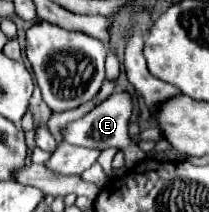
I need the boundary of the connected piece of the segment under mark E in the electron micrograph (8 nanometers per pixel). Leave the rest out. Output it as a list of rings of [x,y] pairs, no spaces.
[[[115,90],[113,94],[109,94],[103,102],[99,102],[91,112],[87,112],[83,118],[69,122],[69,126],[65,128],[65,142],[75,144],[75,146],[87,146],[87,148],[97,148],[97,150],[105,150],[105,148],[117,148],[125,154],[125,162],[127,168],[139,164],[147,154],[131,140],[129,136],[129,118],[133,114],[133,96],[127,90]]]

